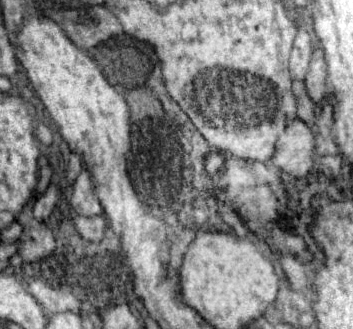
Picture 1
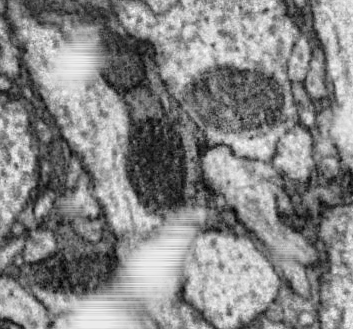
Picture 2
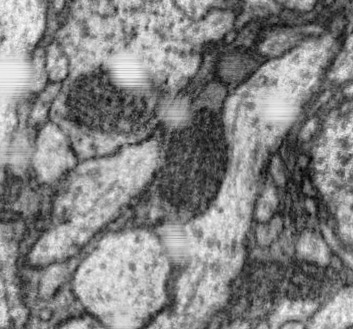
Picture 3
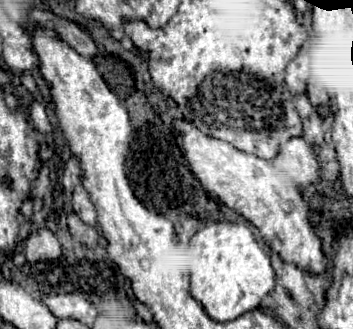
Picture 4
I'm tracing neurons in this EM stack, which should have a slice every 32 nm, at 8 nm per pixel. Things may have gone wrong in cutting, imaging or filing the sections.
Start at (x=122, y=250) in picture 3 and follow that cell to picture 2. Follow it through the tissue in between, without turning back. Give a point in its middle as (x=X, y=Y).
(x=231, y=284)

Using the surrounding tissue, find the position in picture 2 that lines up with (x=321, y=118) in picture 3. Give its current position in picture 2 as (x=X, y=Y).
(x=29, y=114)

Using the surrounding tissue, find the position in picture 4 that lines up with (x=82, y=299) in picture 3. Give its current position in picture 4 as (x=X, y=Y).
(x=261, y=295)

